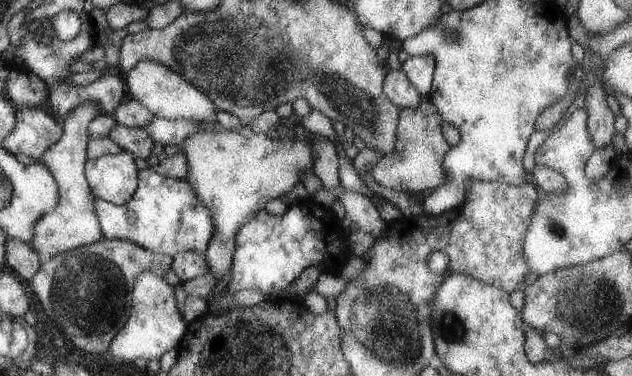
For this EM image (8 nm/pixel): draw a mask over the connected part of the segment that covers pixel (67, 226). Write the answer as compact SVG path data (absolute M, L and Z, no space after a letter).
M82 103L75 107L64 118L61 138L50 146L39 160L51 171L60 194L59 204L37 221L32 239L27 243L38 252L39 258L43 258L42 261L104 238L94 205L96 196L90 189L84 171L88 159L86 153L89 139L88 126L99 114L98 107L91 103Z

